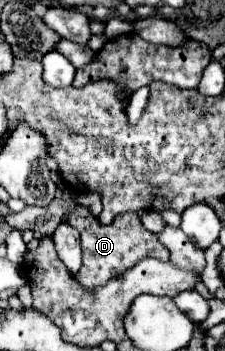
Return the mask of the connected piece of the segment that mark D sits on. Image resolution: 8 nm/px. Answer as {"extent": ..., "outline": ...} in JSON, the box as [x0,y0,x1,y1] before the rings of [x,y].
{"extent":[68,205,168,289],"outline":[[[78,205],[68,217],[68,223],[76,227],[82,237],[82,271],[74,275],[74,281],[78,281],[78,285],[82,285],[84,289],[96,289],[100,285],[106,285],[106,281],[118,277],[120,273],[124,273],[124,269],[134,267],[146,257],[168,261],[168,249],[156,239],[154,233],[142,227],[140,217],[136,213],[120,213],[110,225],[102,225],[90,215],[86,207]]]}

